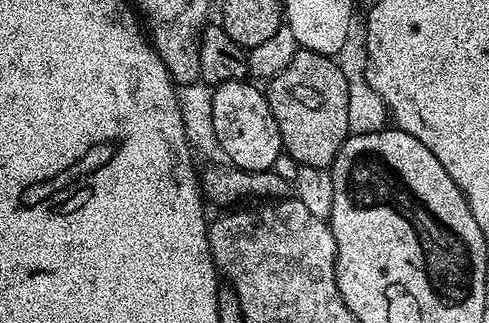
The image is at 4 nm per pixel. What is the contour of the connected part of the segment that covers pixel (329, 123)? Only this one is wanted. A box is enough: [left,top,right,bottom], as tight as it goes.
[265,49,349,168]

